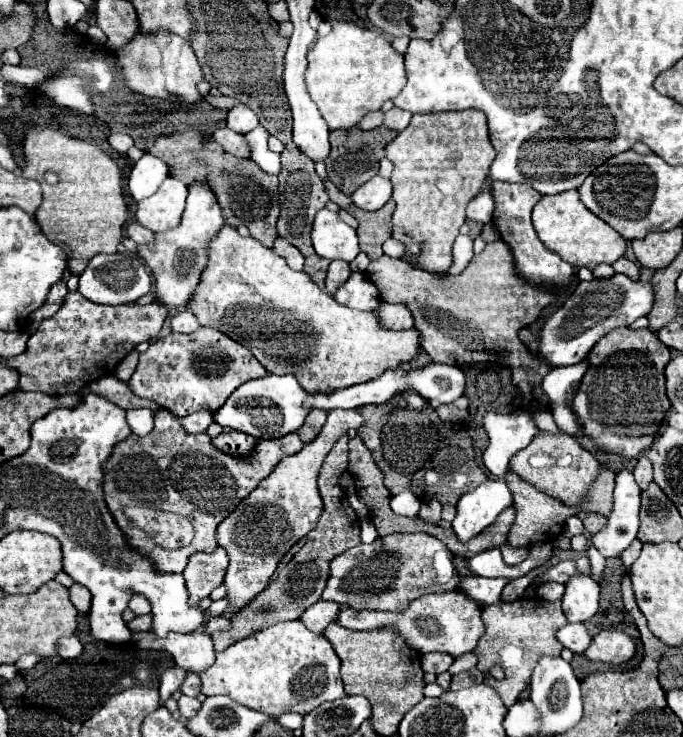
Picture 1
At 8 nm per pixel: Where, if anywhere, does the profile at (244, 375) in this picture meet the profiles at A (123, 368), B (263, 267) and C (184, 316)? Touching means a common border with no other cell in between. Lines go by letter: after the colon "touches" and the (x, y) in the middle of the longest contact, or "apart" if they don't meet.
A: touches (134, 369)
B: touches (240, 344)
C: touches (187, 333)

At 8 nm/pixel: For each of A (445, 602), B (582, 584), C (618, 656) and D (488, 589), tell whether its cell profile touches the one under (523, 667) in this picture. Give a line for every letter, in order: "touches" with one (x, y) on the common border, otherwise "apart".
A: touches (484, 629)
B: touches (563, 612)
C: apart
D: touches (490, 604)

